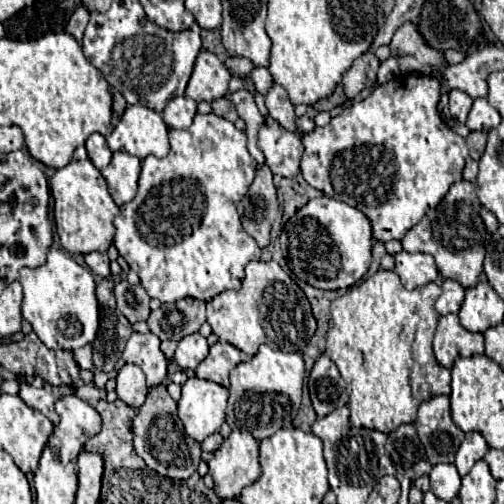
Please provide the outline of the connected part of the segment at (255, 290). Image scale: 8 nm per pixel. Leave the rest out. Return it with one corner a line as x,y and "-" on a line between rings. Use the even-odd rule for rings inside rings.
251,261
239,289
223,291
207,303
207,323
219,341
227,341
247,355
255,355
261,343
279,351
303,351
317,327
305,293
275,261
-
253,321
259,321
263,329
253,329

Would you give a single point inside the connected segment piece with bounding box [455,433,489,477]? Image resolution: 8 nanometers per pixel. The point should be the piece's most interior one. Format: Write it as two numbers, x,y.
474,447

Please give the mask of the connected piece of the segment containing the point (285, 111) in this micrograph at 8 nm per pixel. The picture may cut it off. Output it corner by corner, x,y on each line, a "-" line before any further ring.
273,83
271,89
267,91
265,105
269,109
269,115
275,121
279,121
289,131
297,131
295,129
295,111
293,111
293,105
291,105
291,101
287,97
287,91
279,83

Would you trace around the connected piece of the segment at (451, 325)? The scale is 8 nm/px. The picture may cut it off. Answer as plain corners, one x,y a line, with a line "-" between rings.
449,313
439,317
439,325
435,329
433,339
433,351
439,365
451,369
457,357
471,357
483,353
483,335
463,329
459,317

